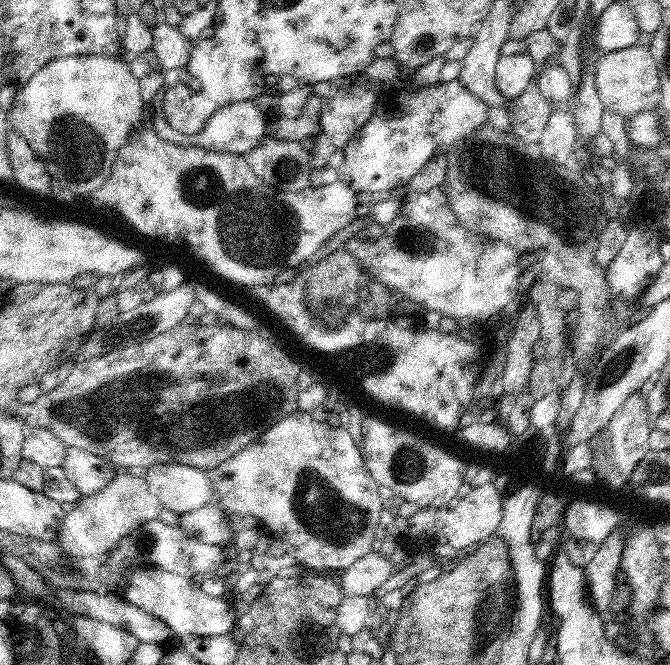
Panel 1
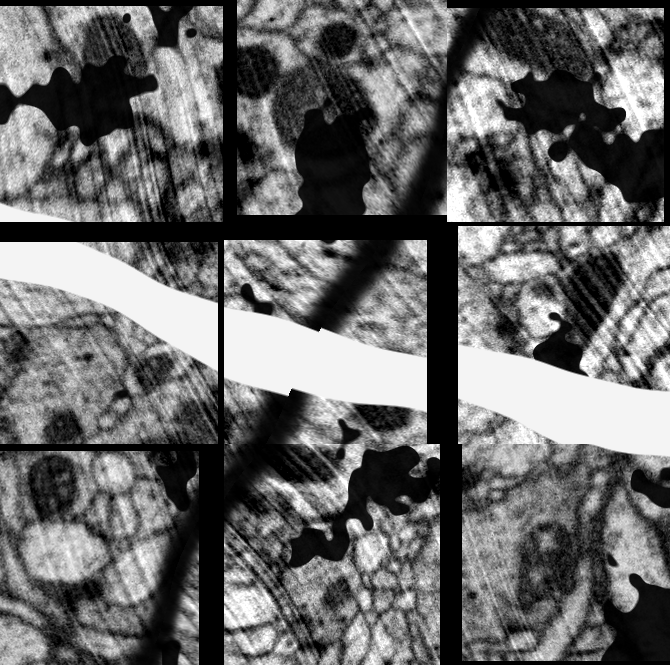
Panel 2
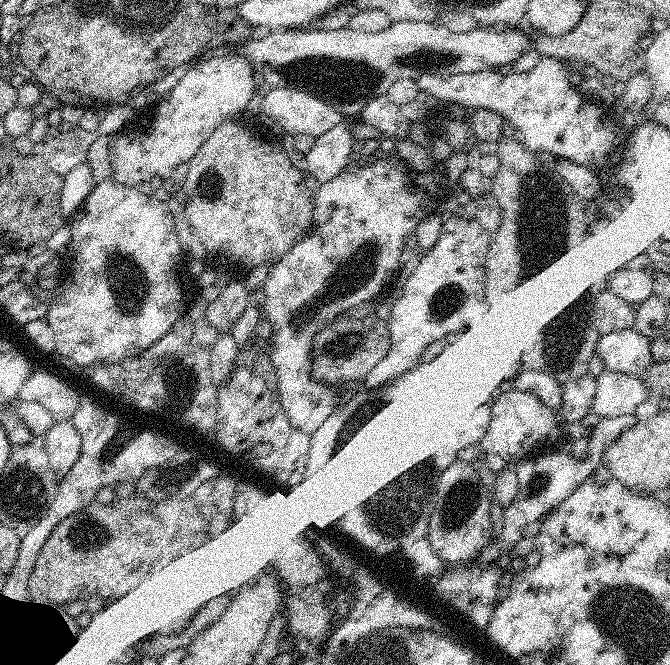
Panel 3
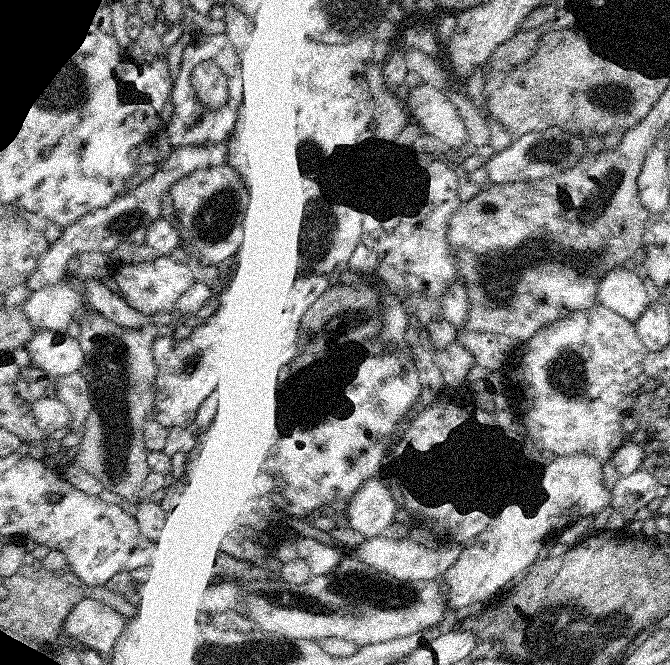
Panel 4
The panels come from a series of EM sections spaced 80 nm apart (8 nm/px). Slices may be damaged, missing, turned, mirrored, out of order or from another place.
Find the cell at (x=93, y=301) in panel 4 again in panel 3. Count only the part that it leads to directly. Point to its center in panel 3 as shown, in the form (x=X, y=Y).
(x=548, y=390)

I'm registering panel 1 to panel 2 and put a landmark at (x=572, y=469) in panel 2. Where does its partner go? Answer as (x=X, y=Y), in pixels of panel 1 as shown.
(x=520, y=530)

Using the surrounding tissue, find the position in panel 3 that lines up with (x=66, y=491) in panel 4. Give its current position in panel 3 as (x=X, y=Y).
(x=591, y=168)

